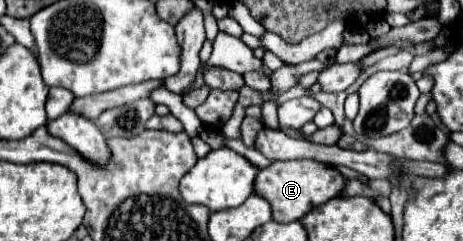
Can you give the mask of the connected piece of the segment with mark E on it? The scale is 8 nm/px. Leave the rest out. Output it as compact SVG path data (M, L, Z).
M278 160L258 172L254 188L256 194L264 196L272 204L274 220L292 222L300 220L306 212L324 204L326 200L336 198L346 188L346 178L336 168L318 164L314 160Z

